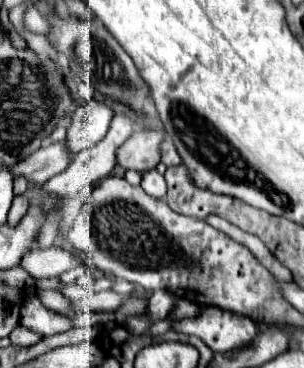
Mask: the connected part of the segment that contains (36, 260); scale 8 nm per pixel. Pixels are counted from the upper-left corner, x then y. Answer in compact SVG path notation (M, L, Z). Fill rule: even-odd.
M50 246L46 250L42 248L34 248L30 250L20 266L34 278L34 280L42 280L42 278L60 278L64 272L76 268L80 262L78 256L74 256L70 250L66 248L58 248L58 246Z

